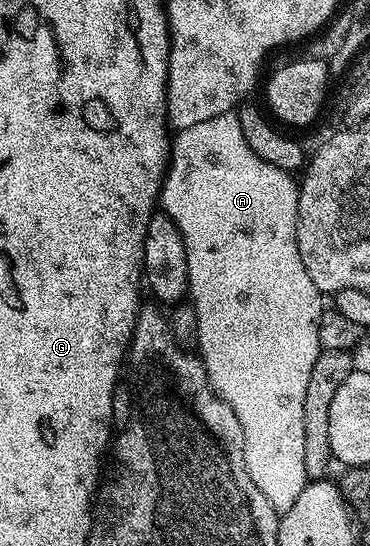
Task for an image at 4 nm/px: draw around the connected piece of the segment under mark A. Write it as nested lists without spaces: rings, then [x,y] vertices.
[[[232,111],[213,115],[213,119],[205,119],[205,123],[193,123],[193,127],[180,129],[174,134],[171,143],[171,155],[167,167],[167,175],[163,179],[161,190],[161,209],[168,217],[175,221],[179,229],[181,239],[187,248],[187,262],[189,263],[189,275],[187,276],[187,288],[189,301],[195,306],[197,315],[197,331],[199,339],[197,344],[198,356],[203,358],[203,366],[207,372],[207,378],[211,388],[237,415],[243,432],[243,458],[245,467],[249,471],[249,479],[257,483],[257,491],[269,499],[276,513],[283,514],[293,507],[297,495],[308,483],[305,471],[305,387],[309,387],[309,375],[313,371],[313,363],[317,363],[319,354],[319,340],[317,339],[317,323],[321,319],[325,308],[324,294],[309,279],[309,271],[305,271],[305,263],[301,263],[299,244],[295,242],[295,228],[297,227],[297,207],[299,206],[299,187],[296,178],[286,173],[283,169],[273,167],[273,163],[265,163],[245,143],[245,135],[241,131],[238,112]]]

